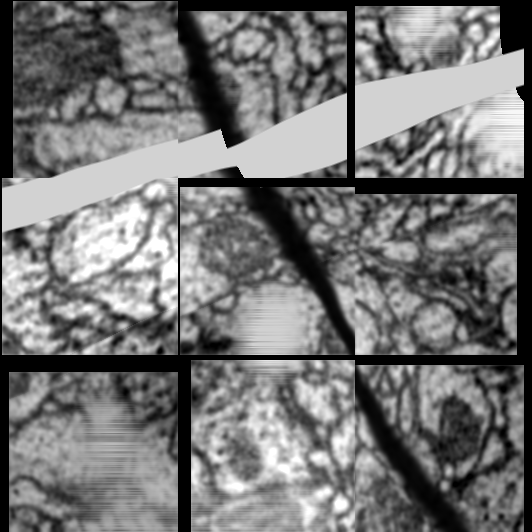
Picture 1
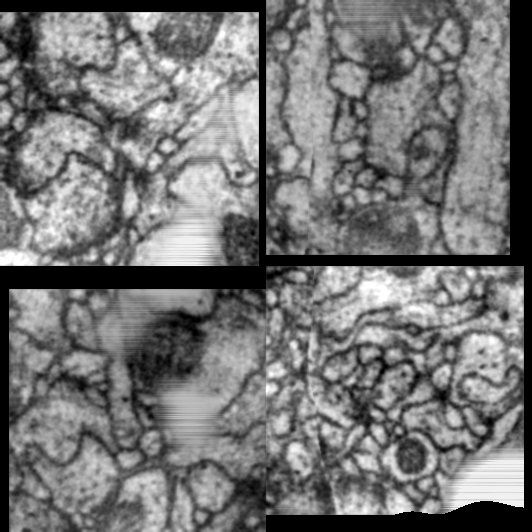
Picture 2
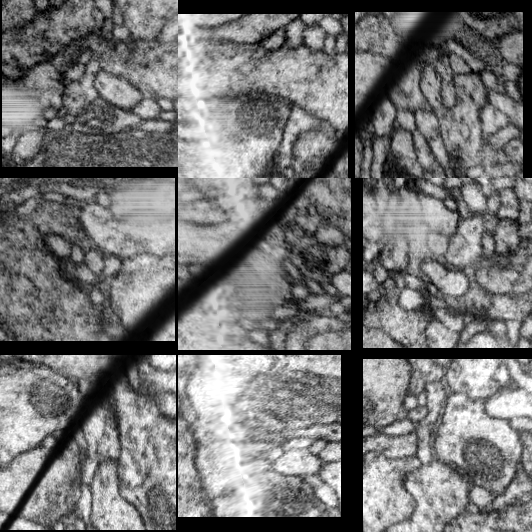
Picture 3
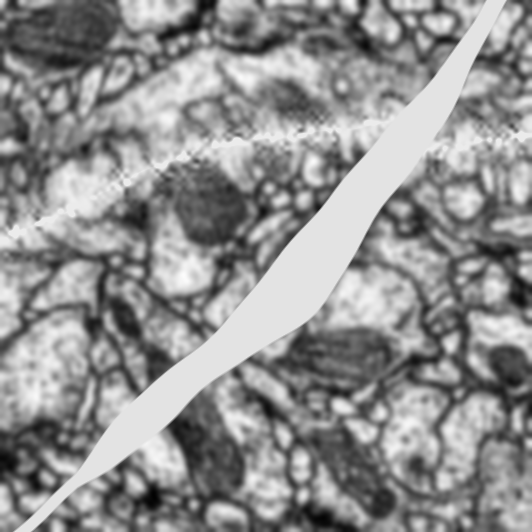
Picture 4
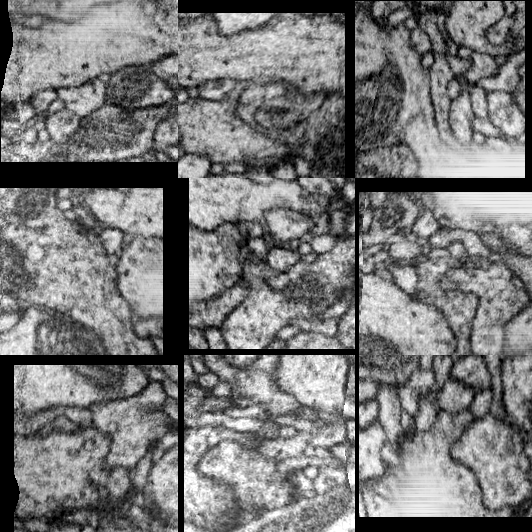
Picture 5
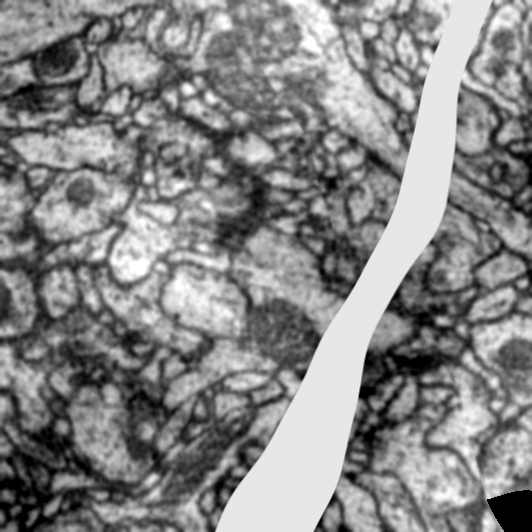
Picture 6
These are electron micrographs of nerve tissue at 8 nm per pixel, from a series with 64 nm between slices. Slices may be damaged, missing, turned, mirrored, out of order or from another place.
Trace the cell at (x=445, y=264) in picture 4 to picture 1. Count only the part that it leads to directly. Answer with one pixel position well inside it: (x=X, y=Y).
(x=363, y=287)

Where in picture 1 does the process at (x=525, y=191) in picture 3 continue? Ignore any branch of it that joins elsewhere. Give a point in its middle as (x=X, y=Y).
(x=453, y=56)

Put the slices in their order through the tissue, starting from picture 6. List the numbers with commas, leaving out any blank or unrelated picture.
6, 5, 2, 1, 3, 4

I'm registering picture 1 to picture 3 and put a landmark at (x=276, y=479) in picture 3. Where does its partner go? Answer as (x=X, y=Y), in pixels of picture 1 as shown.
(x=367, y=452)

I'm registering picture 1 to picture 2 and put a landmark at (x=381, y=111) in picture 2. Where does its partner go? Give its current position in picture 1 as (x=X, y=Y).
(x=145, y=63)

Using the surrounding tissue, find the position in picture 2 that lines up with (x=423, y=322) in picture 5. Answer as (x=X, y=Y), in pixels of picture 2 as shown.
(x=218, y=386)

